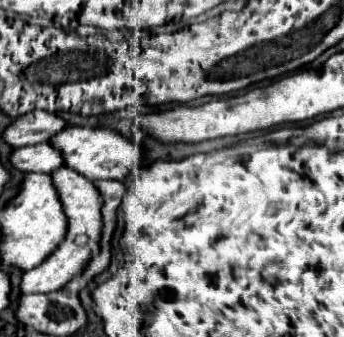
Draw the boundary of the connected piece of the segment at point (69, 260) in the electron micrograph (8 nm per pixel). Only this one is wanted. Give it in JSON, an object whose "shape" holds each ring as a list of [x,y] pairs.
{"shape":[[[67,167],[55,169],[53,181],[55,181],[55,187],[59,189],[63,211],[69,219],[69,231],[67,231],[65,241],[47,257],[47,261],[23,273],[23,279],[21,279],[23,293],[51,293],[51,291],[63,289],[63,285],[67,285],[83,269],[87,269],[87,265],[91,263],[91,257],[99,253],[99,237],[103,235],[103,215],[101,215],[103,195],[99,193],[99,189],[95,187],[91,179],[83,177],[81,173],[75,173],[75,169],[67,169]]]}

